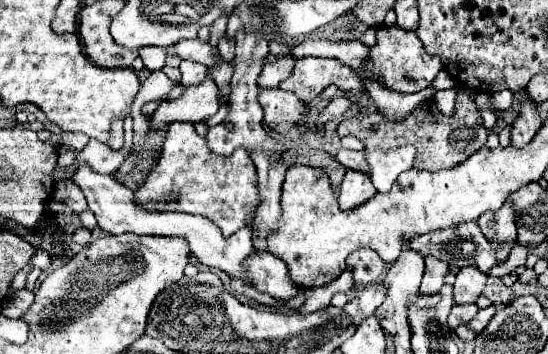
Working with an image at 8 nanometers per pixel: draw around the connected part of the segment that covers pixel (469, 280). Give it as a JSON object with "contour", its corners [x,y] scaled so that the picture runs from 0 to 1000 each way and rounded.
{"contour":[[[867,749],[859,754],[845,754],[834,771],[834,794],[830,794],[830,850],[834,856],[867,856],[874,845],[874,833],[881,828],[889,799],[889,777],[878,771]]]}

